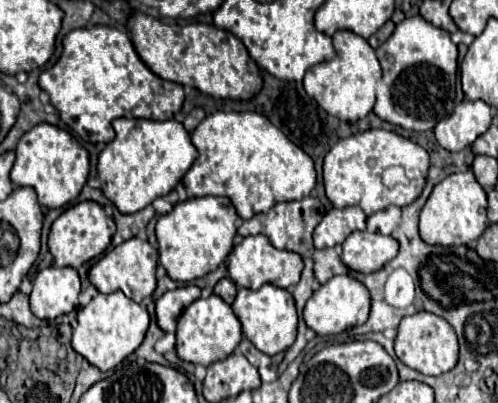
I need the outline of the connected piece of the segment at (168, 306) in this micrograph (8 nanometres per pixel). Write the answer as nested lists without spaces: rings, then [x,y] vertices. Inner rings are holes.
[[[182,285],[174,291],[166,291],[158,301],[156,301],[156,317],[158,317],[158,325],[164,331],[176,331],[176,323],[178,317],[182,315],[182,311],[200,297],[200,287],[196,285]]]

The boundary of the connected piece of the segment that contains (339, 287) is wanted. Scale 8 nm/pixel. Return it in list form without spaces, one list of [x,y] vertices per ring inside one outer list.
[[[336,275],[326,281],[314,295],[308,299],[304,307],[304,321],[306,325],[316,331],[316,335],[334,335],[342,333],[354,325],[366,323],[370,315],[370,291],[350,275]]]

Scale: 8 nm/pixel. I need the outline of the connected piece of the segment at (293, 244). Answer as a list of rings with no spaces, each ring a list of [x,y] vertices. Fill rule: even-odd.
[[[304,197],[300,201],[288,201],[288,203],[276,203],[270,211],[266,213],[258,213],[252,219],[242,221],[238,227],[238,235],[248,237],[248,235],[266,235],[270,239],[270,243],[276,249],[290,249],[296,251],[300,255],[304,255],[308,249],[312,249],[312,231],[316,227],[316,223],[320,223],[320,219],[324,217],[324,205],[320,203],[318,197]]]

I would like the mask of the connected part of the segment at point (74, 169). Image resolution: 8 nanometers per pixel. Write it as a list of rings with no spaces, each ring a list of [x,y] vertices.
[[[40,123],[20,137],[10,179],[18,187],[24,185],[34,187],[40,205],[46,209],[54,209],[54,207],[68,205],[80,195],[88,171],[90,171],[88,151],[66,129],[60,129],[50,123]]]

